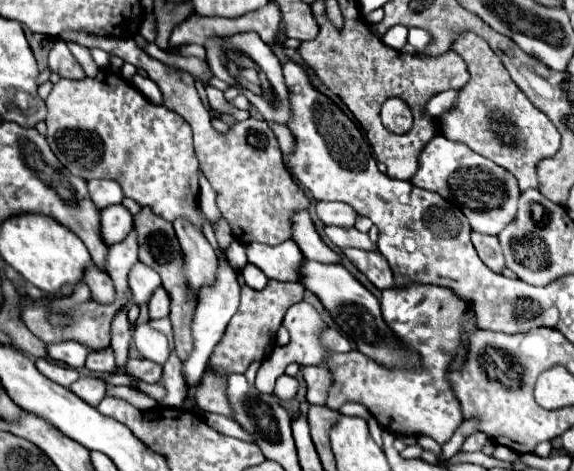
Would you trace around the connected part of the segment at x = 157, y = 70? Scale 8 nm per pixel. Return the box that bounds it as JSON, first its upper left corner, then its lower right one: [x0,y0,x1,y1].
[60,31,310,245]

